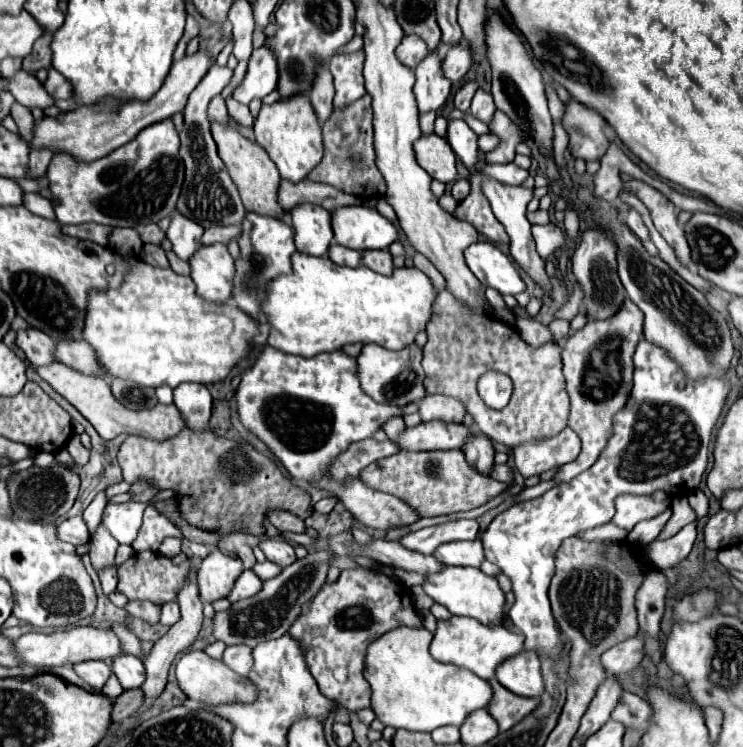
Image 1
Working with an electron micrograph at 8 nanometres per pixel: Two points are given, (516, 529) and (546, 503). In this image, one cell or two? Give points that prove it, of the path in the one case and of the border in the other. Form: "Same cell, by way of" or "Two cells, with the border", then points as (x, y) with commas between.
Same cell, by way of (528, 527)

